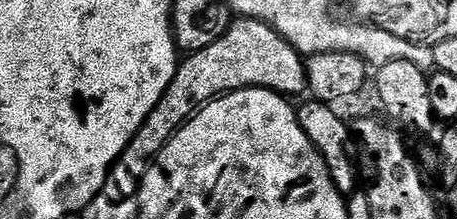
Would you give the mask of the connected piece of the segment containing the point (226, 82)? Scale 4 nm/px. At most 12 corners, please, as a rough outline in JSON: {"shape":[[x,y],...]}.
{"shape":[[234,20],[178,64],[109,169],[132,201],[182,125],[240,89],[305,93],[302,54],[267,23]]}

